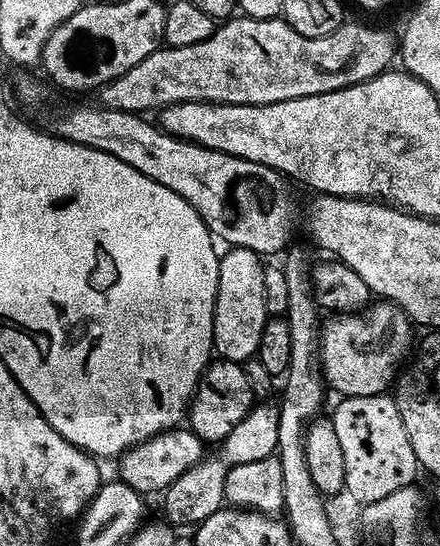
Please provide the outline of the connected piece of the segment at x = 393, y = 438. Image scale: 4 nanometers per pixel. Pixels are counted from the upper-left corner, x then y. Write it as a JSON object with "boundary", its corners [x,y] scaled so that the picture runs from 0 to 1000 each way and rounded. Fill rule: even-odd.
{"boundary":[[[870,720],[777,727],[770,734],[748,767],[777,817],[786,907],[793,905],[816,927],[827,927],[936,888],[948,879],[955,853],[916,784],[900,731]]]}

